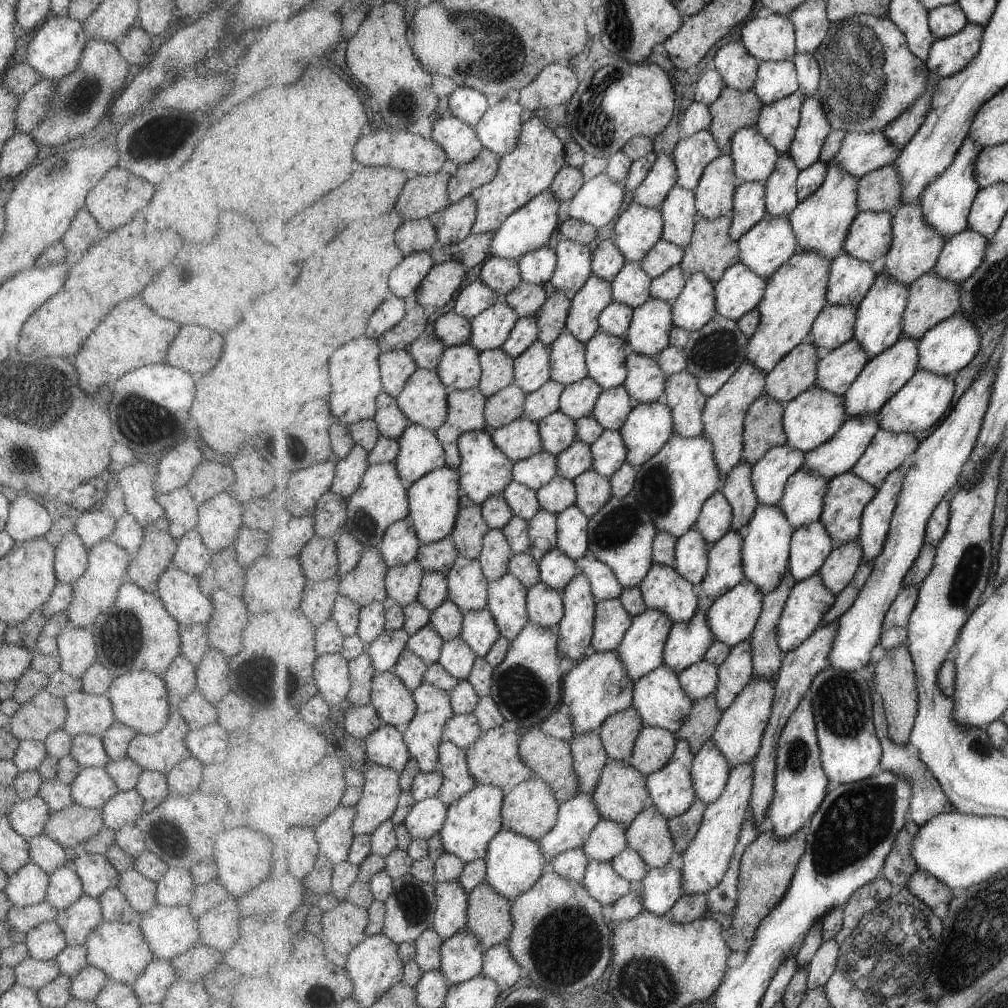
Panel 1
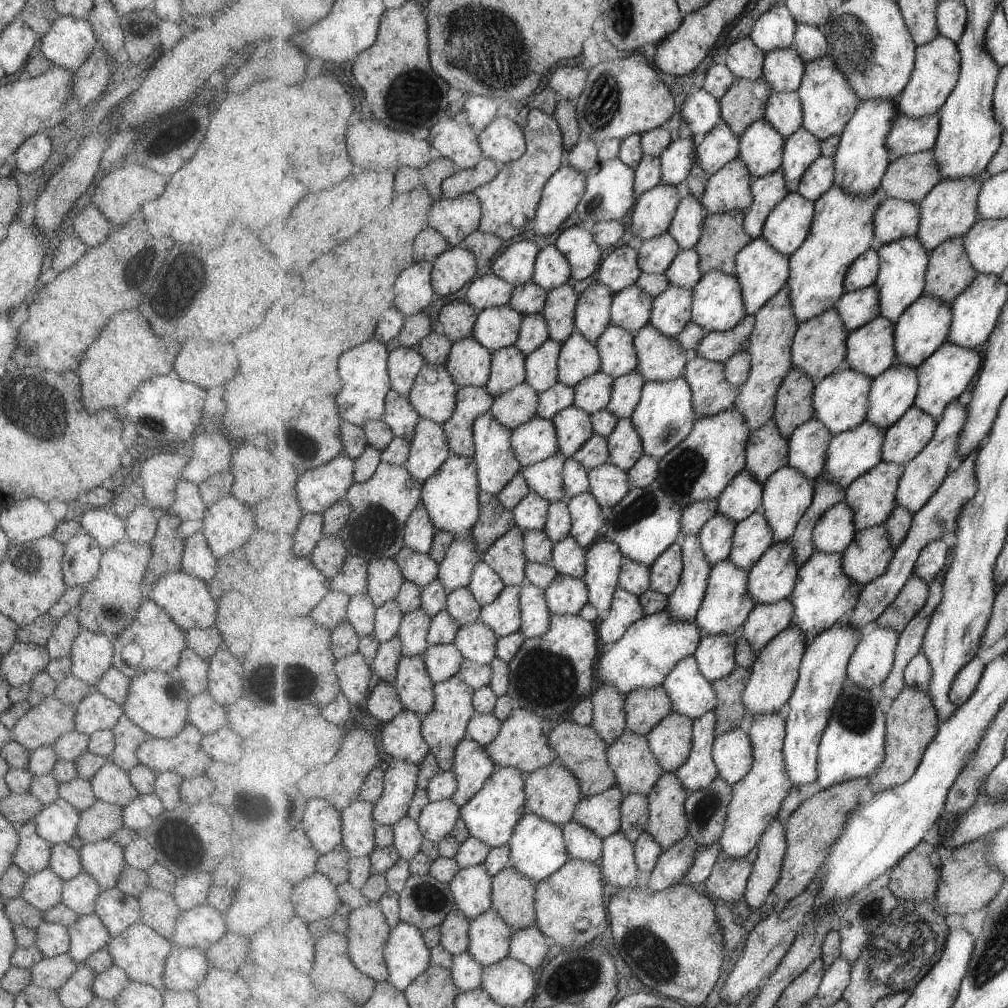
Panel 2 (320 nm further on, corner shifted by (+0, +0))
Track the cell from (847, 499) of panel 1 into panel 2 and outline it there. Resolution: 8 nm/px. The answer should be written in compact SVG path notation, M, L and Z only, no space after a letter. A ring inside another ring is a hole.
M882 462L882 464L877 464L876 468L857 478L845 490L845 502L853 508L853 518L855 518L858 531L885 525L889 516L893 515L893 510L897 508L897 490L905 468L905 465Z

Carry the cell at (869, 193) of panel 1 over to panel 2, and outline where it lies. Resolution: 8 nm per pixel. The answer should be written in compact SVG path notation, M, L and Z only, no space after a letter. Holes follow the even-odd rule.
M932 149L891 162L880 190L887 198L920 204L942 181Z

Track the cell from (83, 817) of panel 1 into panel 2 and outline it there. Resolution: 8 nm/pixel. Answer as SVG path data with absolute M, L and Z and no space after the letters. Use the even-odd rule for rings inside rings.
M96 801L79 811L75 834L83 843L93 843L113 835L122 828L121 807L104 801Z

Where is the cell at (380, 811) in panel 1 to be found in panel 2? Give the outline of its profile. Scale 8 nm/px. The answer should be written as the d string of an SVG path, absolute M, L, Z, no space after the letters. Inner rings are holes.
M392 759L385 772L384 792L375 803L373 820L377 825L393 826L408 817L413 796L418 790L421 768L405 760Z

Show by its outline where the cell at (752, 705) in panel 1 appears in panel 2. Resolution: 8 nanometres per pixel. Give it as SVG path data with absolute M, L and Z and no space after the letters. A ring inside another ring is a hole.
M791 626L762 650L751 668L751 679L743 692L743 704L747 706L748 719L786 711L799 680L802 660L811 641L799 626Z

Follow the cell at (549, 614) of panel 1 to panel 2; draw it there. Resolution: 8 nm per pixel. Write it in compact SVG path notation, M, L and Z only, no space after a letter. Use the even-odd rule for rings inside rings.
M559 574L551 587L545 589L545 598L547 598L547 604L552 615L578 615L583 610L583 606L589 603L589 590L585 580Z

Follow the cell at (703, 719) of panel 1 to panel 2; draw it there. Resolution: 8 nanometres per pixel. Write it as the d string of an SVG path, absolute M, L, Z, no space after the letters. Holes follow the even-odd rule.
M738 666L727 678L717 680L713 688L717 690L717 735L727 734L741 727L743 720L748 719L747 706L743 704L743 692L751 679L752 670Z

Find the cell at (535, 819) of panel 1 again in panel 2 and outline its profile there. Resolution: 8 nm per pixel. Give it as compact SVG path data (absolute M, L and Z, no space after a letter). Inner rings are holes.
M556 762L537 770L533 773L525 773L525 810L526 814L537 814L543 820L549 820L551 824L563 827L568 824L577 812L577 804L583 800L579 780L569 768L565 768L561 762Z

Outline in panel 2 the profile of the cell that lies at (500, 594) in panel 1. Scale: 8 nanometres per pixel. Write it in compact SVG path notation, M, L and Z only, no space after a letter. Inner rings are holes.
M526 583L521 588L521 629L527 639L541 638L551 628L552 614L545 598L545 589L532 583Z

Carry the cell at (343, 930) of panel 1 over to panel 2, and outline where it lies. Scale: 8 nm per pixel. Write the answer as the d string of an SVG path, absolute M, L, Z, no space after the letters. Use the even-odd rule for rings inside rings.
M378 903L361 909L351 909L348 915L349 952L353 964L377 983L389 978L385 962L385 944L389 940L389 928L383 909Z

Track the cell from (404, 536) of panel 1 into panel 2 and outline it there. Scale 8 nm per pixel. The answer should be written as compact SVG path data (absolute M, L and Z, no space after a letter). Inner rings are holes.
M420 506L409 516L405 530L405 547L417 554L428 554L432 551L437 532L429 512Z

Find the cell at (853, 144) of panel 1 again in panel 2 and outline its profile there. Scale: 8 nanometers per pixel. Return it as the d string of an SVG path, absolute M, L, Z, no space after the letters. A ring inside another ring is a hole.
M899 114L894 121L891 134L887 136L891 162L934 149L939 136L939 114L925 118L909 118L905 114Z

